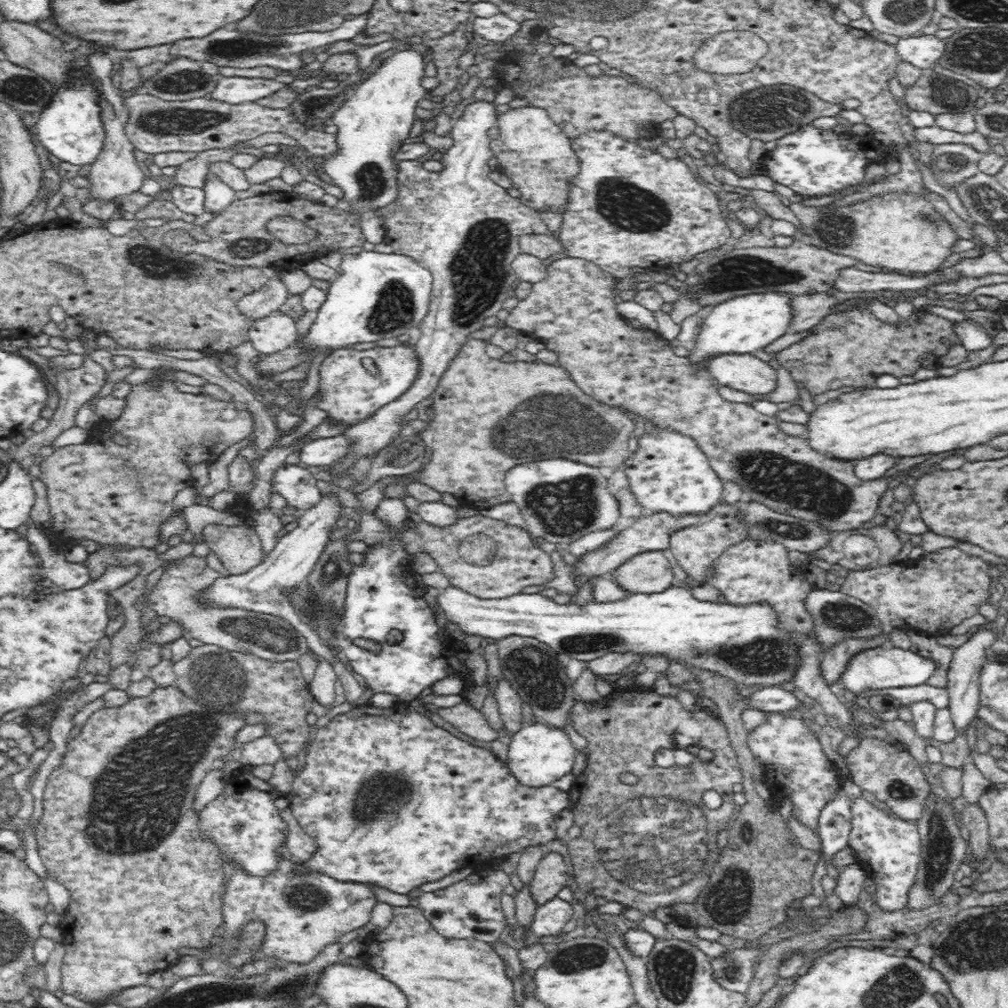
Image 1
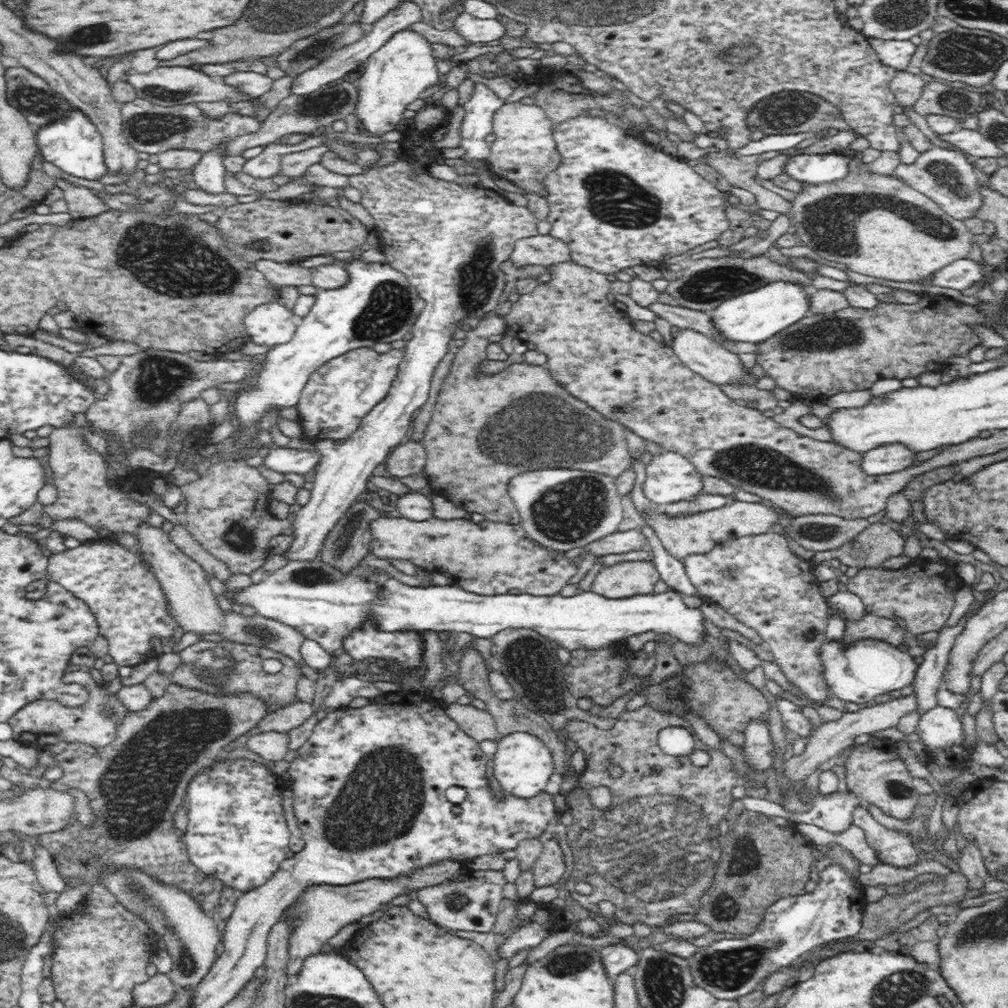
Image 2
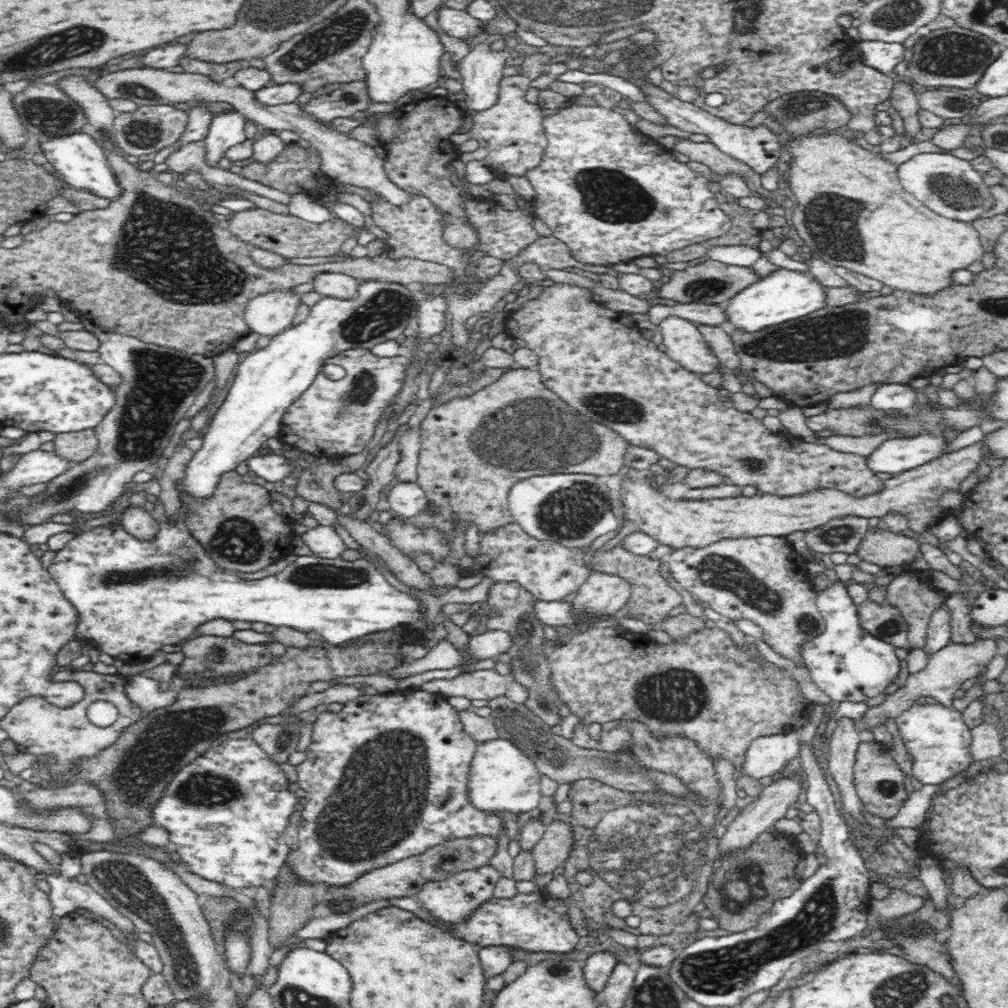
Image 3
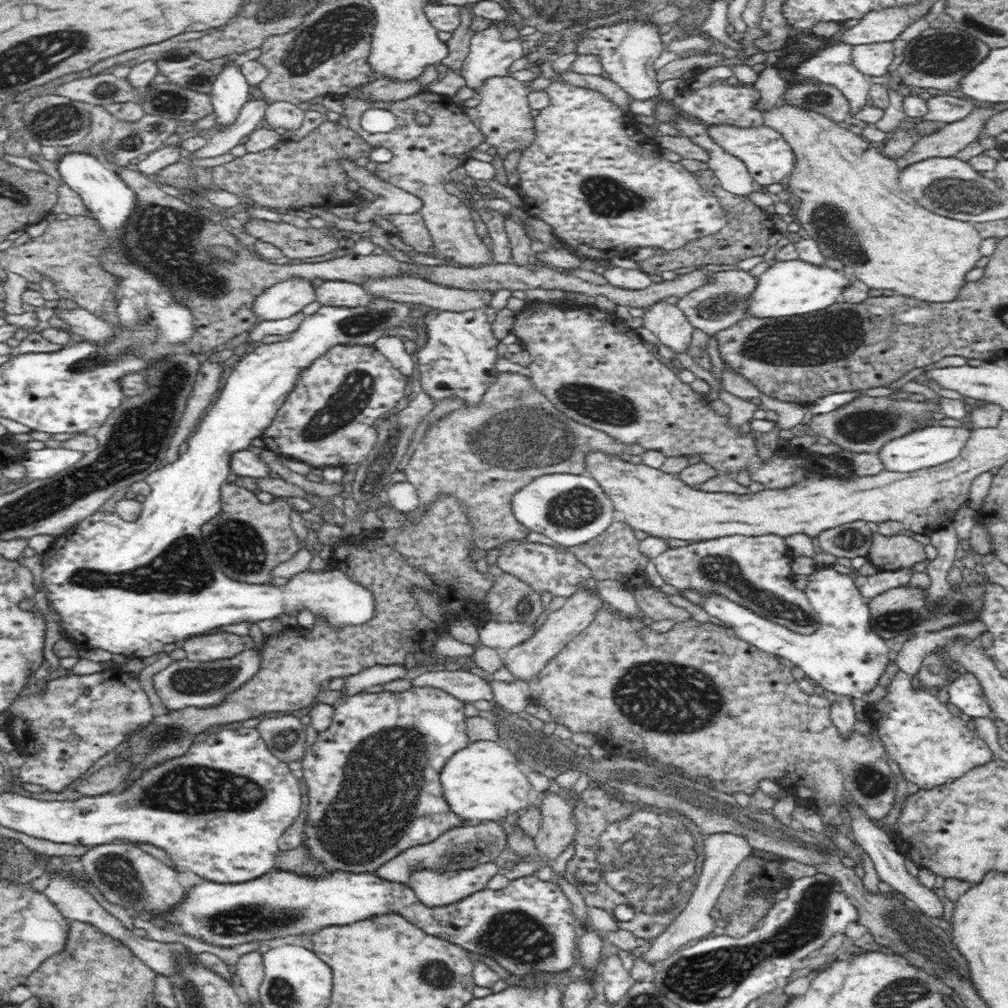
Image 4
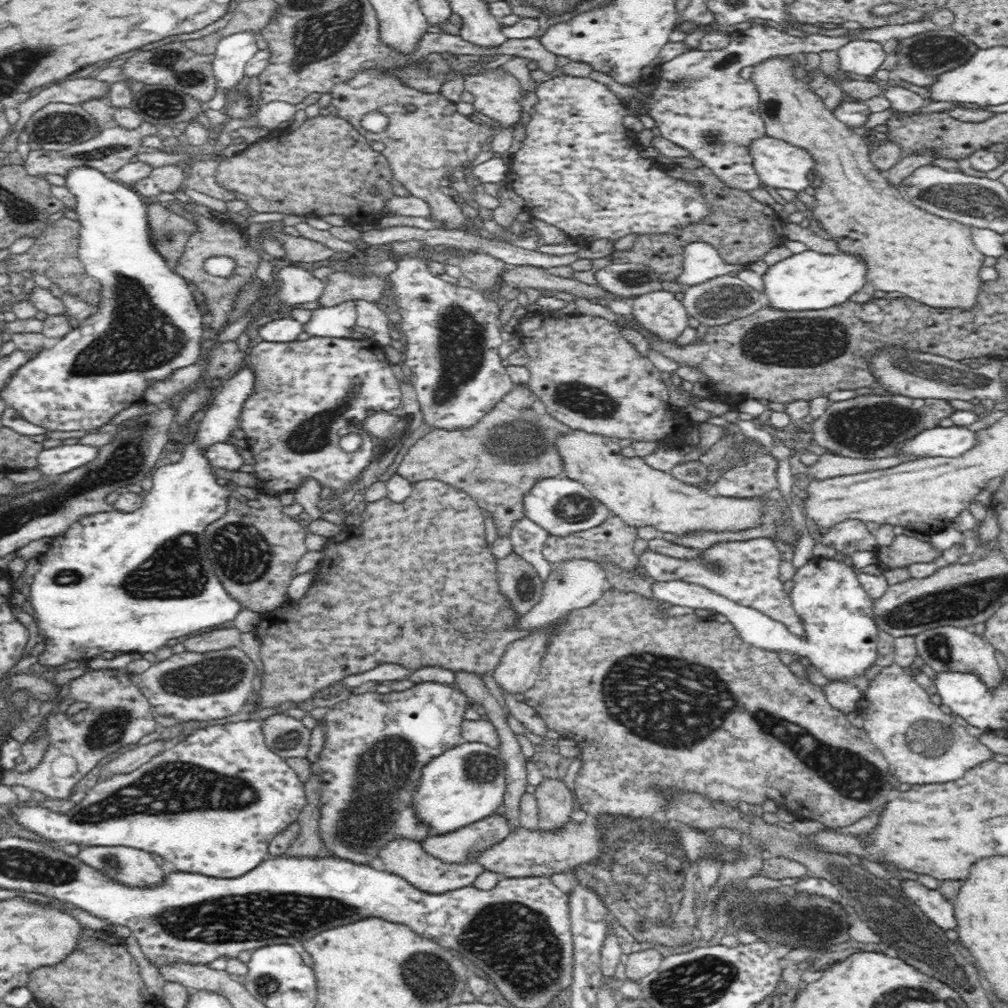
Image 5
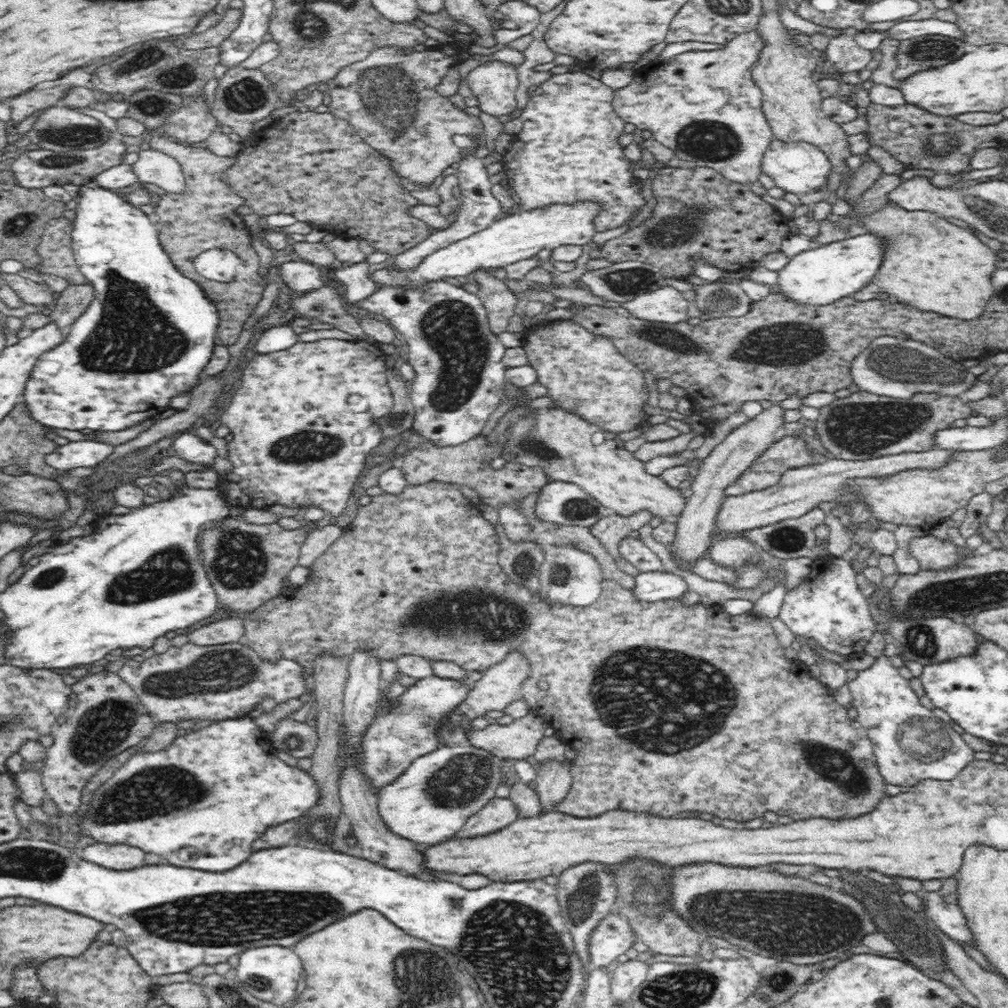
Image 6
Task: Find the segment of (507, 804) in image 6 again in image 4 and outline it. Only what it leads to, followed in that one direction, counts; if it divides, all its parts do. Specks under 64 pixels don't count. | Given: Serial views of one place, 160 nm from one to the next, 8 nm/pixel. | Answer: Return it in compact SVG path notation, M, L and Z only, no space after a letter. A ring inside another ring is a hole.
M486 821L477 825L467 825L462 828L454 828L442 834L430 844L422 844L414 848L408 848L392 861L380 866L373 874L387 881L394 881L409 886L409 877L420 870L432 870L437 874L458 871L459 869L472 869L485 863L494 863L504 848L507 848L507 833L510 828L503 828L503 824L497 821Z

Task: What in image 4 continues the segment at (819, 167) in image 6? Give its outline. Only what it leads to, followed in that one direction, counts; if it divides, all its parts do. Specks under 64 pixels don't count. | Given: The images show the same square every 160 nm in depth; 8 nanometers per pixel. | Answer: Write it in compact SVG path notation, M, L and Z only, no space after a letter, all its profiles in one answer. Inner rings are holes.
M721 124L720 126L713 126L708 133L725 152L737 157L746 165L758 188L764 189L768 184L780 183L786 180L790 176L790 172L794 170L796 158L791 146L778 131L767 127L765 124L750 128Z

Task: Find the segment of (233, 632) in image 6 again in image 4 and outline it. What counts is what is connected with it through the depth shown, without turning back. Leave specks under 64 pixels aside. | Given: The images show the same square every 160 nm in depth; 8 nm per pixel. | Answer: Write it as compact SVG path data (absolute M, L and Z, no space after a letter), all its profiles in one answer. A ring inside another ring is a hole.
M228 632L197 635L186 639L181 644L187 659L191 661L226 660L246 650L241 635Z

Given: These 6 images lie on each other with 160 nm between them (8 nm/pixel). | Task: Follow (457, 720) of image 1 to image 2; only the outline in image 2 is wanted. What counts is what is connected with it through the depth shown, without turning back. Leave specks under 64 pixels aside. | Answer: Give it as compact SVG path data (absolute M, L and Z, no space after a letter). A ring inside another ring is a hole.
M448 703L446 715L479 743L483 740L494 740L500 736L494 717L487 709L478 709L470 704Z

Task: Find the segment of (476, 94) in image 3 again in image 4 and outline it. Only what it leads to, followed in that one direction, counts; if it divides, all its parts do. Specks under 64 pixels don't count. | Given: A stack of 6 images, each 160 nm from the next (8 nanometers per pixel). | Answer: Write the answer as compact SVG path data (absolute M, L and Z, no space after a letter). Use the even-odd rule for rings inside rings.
M496 26L477 32L472 37L470 51L463 60L460 74L466 86L477 92L480 85L493 76L508 76L510 64L526 55L520 39L504 41Z

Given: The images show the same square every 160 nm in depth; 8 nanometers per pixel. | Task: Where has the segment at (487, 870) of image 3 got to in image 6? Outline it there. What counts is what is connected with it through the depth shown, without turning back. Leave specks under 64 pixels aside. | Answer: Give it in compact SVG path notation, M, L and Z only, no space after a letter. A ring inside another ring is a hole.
M352 765L346 766L339 777L339 797L344 818L350 822L351 832L358 837L360 842L360 854L364 860L381 865L382 867L393 869L408 876L422 878L425 881L454 881L460 882L460 875L455 874L429 874L424 870L424 853L419 844L411 843L410 840L401 839L392 834L390 830L382 824L379 816L379 809L376 807L376 796L372 793L372 785L368 783L366 775L358 771Z

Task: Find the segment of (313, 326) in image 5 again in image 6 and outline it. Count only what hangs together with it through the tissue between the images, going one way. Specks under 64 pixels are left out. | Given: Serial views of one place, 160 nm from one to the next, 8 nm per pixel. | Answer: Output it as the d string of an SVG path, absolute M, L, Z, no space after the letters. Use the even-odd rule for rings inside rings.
M367 261L345 264L335 271L336 278L347 286L343 297L344 308L358 308L360 301L377 291L374 281L368 277L368 265Z

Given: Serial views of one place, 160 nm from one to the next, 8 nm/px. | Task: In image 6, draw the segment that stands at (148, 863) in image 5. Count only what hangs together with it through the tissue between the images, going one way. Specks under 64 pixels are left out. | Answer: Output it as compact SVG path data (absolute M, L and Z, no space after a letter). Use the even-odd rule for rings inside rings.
M96 843L93 846L84 848L82 852L82 859L117 872L126 872L127 869L136 869L146 865L146 862L144 862L146 854L141 848L129 845Z

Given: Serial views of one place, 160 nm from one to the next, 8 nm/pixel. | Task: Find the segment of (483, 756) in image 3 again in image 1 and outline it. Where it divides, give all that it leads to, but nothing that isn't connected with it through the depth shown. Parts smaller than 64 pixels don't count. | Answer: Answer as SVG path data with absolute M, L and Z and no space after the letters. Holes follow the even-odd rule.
M543 723L524 724L518 732L512 734L512 742L509 745L506 765L511 774L524 787L548 786L552 785L555 780L560 780L560 778L572 772L577 753L578 750L574 747L574 743L572 743L572 740L568 737L568 733L563 728Z

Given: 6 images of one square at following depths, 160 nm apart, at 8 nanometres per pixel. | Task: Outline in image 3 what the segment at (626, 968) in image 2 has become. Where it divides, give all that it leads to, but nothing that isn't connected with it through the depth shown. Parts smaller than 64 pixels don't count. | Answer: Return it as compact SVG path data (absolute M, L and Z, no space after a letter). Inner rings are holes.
M603 950L586 955L584 980L592 990L601 993L604 986L606 986L607 980L611 978L614 968L618 964L620 962L612 950Z

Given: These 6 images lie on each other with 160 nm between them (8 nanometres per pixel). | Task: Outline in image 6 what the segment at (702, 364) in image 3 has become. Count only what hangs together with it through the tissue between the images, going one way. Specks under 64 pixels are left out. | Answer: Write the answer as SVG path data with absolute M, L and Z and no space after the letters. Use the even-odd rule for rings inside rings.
M666 285L652 292L638 294L636 298L622 302L621 306L640 320L678 324L689 319L689 303L681 292Z

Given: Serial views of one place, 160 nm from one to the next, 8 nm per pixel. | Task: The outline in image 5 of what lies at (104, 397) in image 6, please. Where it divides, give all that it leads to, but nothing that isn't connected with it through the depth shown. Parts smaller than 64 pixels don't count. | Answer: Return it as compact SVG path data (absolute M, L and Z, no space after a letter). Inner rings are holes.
M74 166L64 174L64 177L65 186L76 197L75 211L78 214L80 224L82 224L82 228L80 228L80 250L76 250L76 252L80 252L80 262L84 262L84 268L86 268L86 272L90 274L90 277L98 278L100 284L102 284L102 300L100 300L100 306L98 306L98 314L85 318L77 329L72 329L66 336L59 339L54 348L38 350L38 353L28 363L18 368L17 372L10 376L9 383L1 391L1 400L5 401L5 408L14 409L17 417L50 432L100 429L100 426L104 426L120 410L128 408L134 402L142 402L143 393L153 381L166 379L176 368L196 364L200 360L200 338L203 338L205 334L204 314L198 308L201 296L198 295L197 289L184 277L176 276L172 272L174 269L169 262L148 241L150 231L148 231L146 203L142 200L142 195L134 188L123 186L121 182L112 180L108 174L104 174L91 166Z

